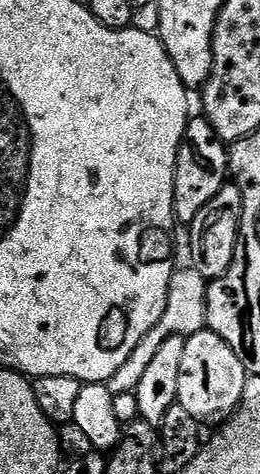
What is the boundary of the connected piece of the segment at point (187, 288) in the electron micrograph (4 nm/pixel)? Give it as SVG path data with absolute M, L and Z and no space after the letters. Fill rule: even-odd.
M194 267L176 268L175 274L171 277L165 315L161 317L157 327L153 327L153 331L149 331L149 335L145 335L145 339L141 339L141 343L137 343L133 355L129 355L129 359L125 359L121 371L117 371L117 375L111 377L109 388L112 393L116 395L134 394L137 383L141 383L141 375L145 375L145 370L149 368L149 362L157 356L157 351L160 350L167 339L174 337L189 338L207 328L206 316L195 317L195 305L206 306L208 284L207 277L201 275L201 271L197 271Z

